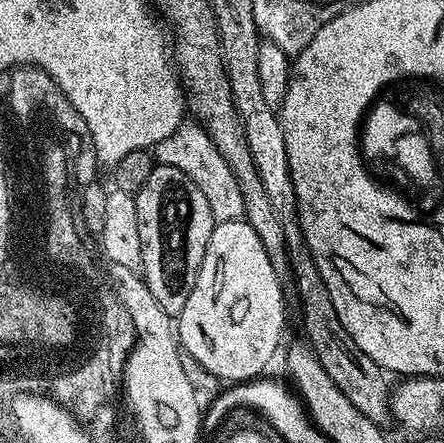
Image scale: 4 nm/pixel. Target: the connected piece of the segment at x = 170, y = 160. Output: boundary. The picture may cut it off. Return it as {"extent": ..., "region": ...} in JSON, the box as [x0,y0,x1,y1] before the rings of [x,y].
{"extent":[153,121,245,223],"region":[[[184,121],[177,130],[169,133],[165,141],[153,148],[153,159],[158,166],[181,169],[209,204],[209,213],[213,213],[216,223],[237,221],[244,218],[245,197],[241,197],[241,185],[237,185],[237,177],[233,177],[233,169],[225,165],[225,157],[217,153],[217,145],[207,135],[206,129],[195,121]]]}

